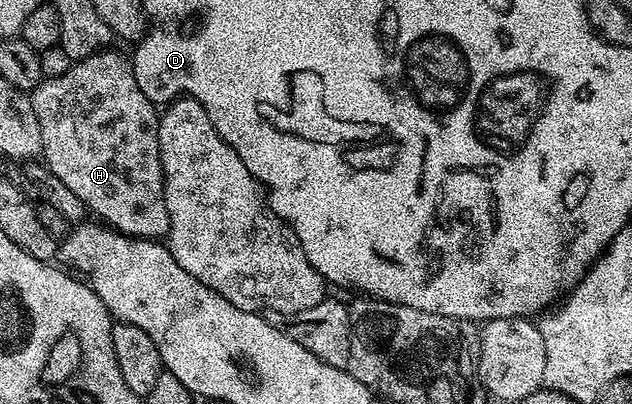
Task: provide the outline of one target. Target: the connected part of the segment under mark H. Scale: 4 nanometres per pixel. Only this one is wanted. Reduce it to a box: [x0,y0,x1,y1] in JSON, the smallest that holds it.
[30,47,168,239]

